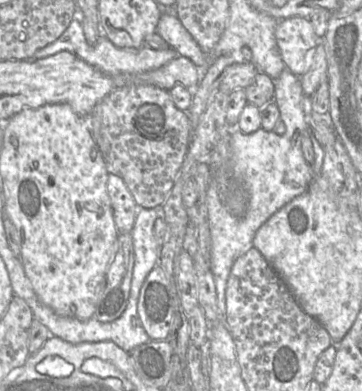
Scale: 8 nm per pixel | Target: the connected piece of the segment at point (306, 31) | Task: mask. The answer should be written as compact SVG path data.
M298 16L279 20L275 39L286 68L298 77L309 70L314 50L322 42L309 19Z

